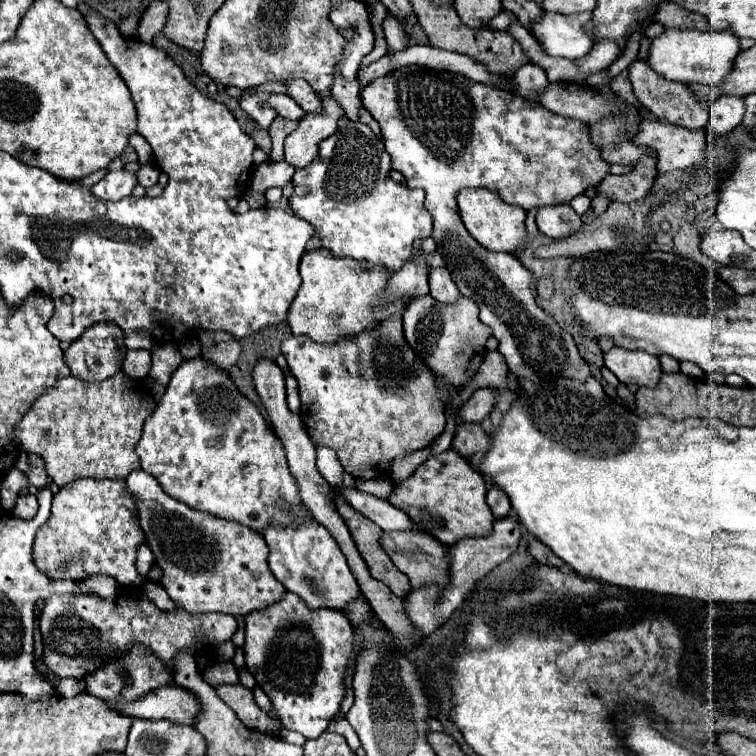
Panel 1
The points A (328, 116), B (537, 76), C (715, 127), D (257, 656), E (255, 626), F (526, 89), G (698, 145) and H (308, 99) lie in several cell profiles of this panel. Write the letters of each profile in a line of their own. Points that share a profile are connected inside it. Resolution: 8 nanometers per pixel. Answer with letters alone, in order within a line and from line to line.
A
B F
C
D E
G
H

